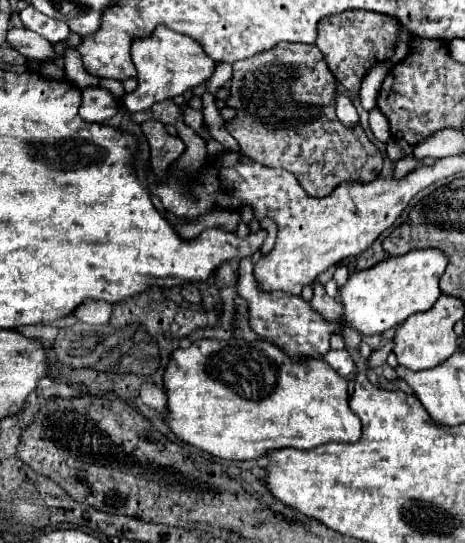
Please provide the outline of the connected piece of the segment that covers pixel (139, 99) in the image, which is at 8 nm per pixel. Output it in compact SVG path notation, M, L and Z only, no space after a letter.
M158 25L152 37L138 39L132 43L132 61L138 69L138 89L122 97L124 107L132 113L146 111L154 103L172 99L188 89L206 83L218 65L214 59L208 59L208 55L204 55L204 49L200 47L200 43L196 43L196 39L180 35L164 25Z

